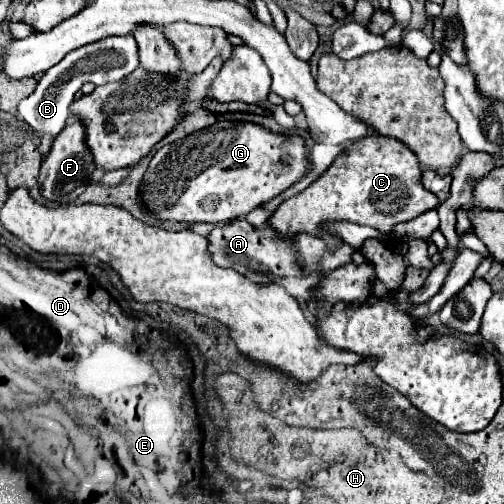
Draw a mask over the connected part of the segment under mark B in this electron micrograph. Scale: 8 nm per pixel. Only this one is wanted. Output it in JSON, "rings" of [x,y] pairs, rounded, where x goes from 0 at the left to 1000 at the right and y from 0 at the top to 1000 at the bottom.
{"rings":[[[262,69],[214,73],[206,81],[167,89],[135,105],[115,129],[83,145],[67,185],[60,185],[36,204],[36,224],[63,252],[71,280],[83,280],[95,272],[95,284],[103,288],[103,280],[119,268],[119,260],[135,240],[135,212],[147,200],[151,181],[159,181],[167,165],[183,161],[187,169],[210,169],[218,161],[238,161],[250,149],[258,149],[270,133],[274,133],[274,93]]]}

